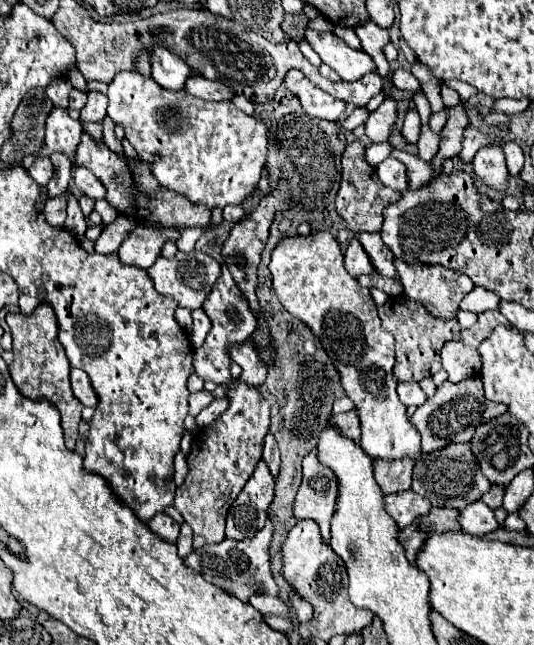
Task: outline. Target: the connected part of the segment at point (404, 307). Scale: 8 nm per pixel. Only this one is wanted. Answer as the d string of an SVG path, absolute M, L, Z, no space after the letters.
M391 297L383 307L379 307L379 317L383 321L383 329L395 337L397 363L393 371L397 381L421 381L435 375L441 369L441 347L447 341L457 341L457 337L461 337L461 327L457 321L439 321L431 317L417 301L409 301L407 297Z

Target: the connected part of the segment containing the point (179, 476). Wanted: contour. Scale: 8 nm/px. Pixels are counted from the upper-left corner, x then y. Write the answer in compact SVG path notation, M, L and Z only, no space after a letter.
M177 453L175 457L175 485L179 487L187 477L187 457L183 453Z

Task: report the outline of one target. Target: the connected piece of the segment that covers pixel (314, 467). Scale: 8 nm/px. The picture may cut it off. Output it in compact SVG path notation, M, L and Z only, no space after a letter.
M313 449L303 459L303 483L295 497L295 517L315 519L321 527L323 541L329 543L329 525L335 511L337 499L337 479L331 469L317 461L317 451Z

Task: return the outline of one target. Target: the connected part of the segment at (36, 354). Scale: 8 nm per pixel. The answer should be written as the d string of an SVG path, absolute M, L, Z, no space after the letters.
M41 303L31 315L25 313L7 313L7 325L13 335L13 355L15 361L9 365L9 373L13 377L13 383L17 389L29 397L29 399L49 399L53 405L57 405L61 413L61 427L65 431L65 445L69 449L75 449L77 439L77 427L81 421L83 405L73 397L73 389L69 385L69 361L65 355L63 345L57 341L59 325L57 317L53 313L51 305Z

